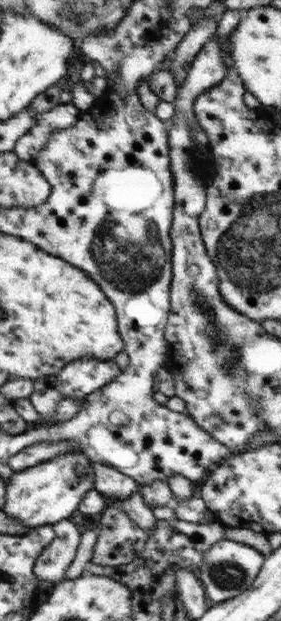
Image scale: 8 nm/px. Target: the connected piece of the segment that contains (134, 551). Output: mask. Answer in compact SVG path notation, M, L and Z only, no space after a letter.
M107 507L97 525L99 541L93 553L94 563L118 567L126 565L144 550L149 532L117 507Z

